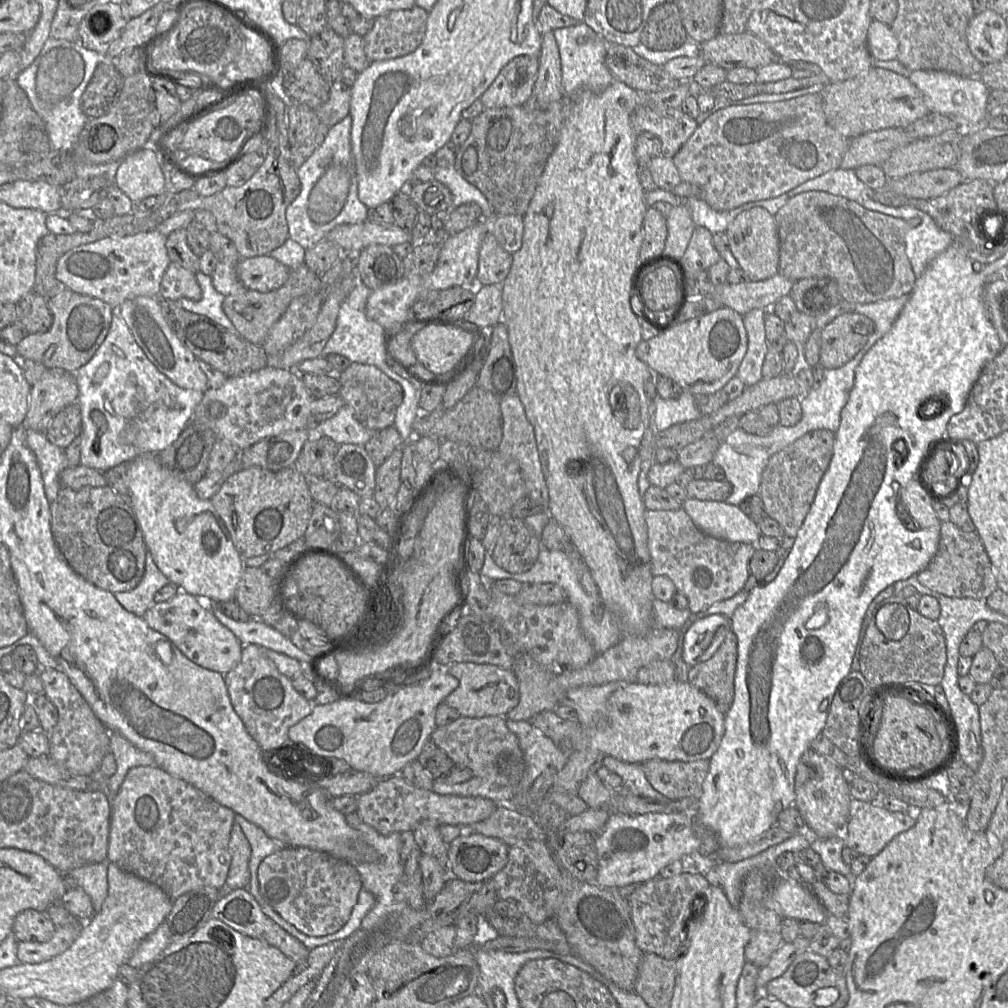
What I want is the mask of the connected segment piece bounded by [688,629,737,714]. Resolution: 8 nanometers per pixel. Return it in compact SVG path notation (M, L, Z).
M730 629L717 651L708 660L691 666L688 682L702 691L726 714L734 699L737 638Z

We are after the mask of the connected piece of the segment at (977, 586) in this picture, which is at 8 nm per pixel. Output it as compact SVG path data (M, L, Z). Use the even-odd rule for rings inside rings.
M950 520L941 522L937 552L928 566L916 576L921 585L949 597L987 599L998 588L993 565L976 531L965 532Z

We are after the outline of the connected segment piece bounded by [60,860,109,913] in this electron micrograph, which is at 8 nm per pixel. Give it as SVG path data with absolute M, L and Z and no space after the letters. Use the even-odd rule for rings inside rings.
M109 861L84 865L68 872L60 872L62 877L71 875L90 897L94 913L98 912L108 894L107 869Z

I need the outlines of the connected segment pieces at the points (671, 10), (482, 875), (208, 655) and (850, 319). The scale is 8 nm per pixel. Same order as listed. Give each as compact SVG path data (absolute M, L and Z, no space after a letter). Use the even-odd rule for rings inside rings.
M664 2L655 6L640 35L640 44L653 51L676 50L689 38L682 24L676 2Z
M467 829L447 846L449 873L467 882L488 881L505 867L508 851L502 841Z
M180 591L166 601L154 602L142 618L150 628L163 634L201 667L225 675L240 661L243 645L230 629L217 620L209 605L192 594Z
M863 314L837 316L821 331L819 363L825 369L842 367L863 348L873 331L874 322Z

